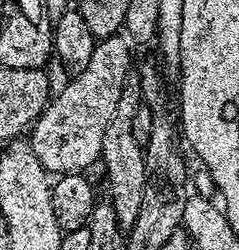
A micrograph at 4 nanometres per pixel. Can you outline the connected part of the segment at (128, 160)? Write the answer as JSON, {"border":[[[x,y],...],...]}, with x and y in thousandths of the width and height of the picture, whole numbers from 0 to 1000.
{"border":[[[552,304],[519,336],[519,368],[502,368],[502,400],[485,412],[485,448],[452,516],[435,524],[435,576],[418,664],[444,676],[444,760],[464,832],[485,848],[498,924],[536,928],[552,896],[569,896],[569,860],[586,848],[586,796],[603,772],[611,716],[611,624],[603,588],[569,576],[552,544],[552,476],[569,468],[569,432],[598,424],[594,356],[573,308]]]}

